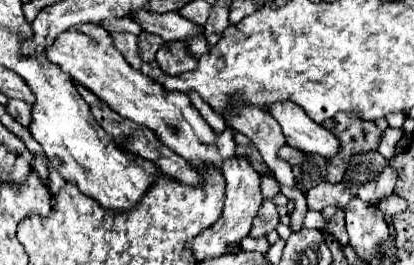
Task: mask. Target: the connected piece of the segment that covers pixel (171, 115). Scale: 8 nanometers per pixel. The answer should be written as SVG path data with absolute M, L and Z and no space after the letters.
M82 24L78 28L62 32L62 36L58 36L58 40L54 40L54 44L46 50L46 58L58 64L62 72L70 74L100 100L104 100L114 112L140 126L150 128L166 146L188 160L190 166L202 166L204 162L210 162L220 168L224 160L236 154L234 130L230 126L224 130L224 134L216 136L214 130L204 122L200 112L190 104L186 94L166 92L162 84L134 70L114 48L112 34L108 34L98 24Z

